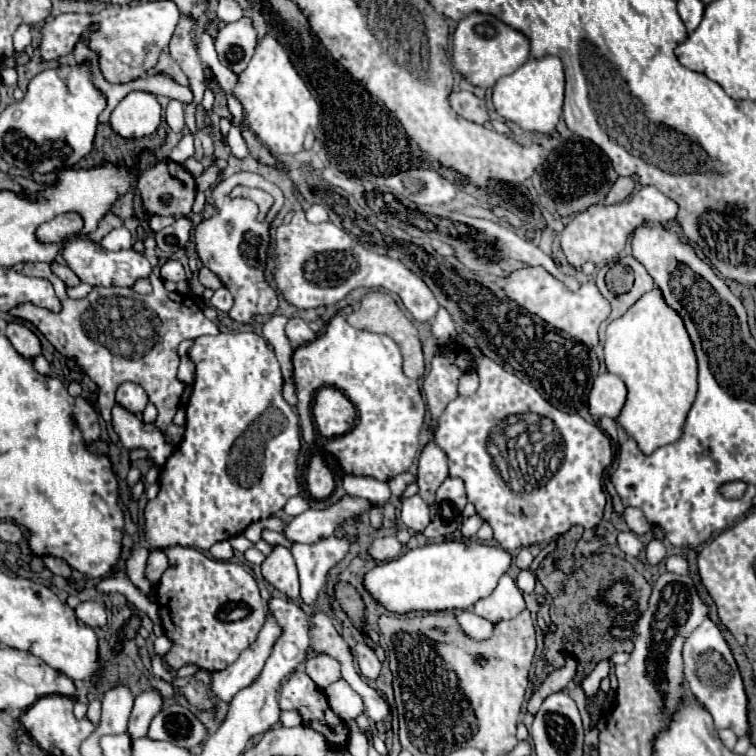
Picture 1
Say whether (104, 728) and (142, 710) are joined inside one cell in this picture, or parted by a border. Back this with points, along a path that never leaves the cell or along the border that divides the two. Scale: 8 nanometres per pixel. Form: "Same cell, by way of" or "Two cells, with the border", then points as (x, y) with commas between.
Two cells, with the border (128, 733), (128, 721), (133, 709), (134, 698)

